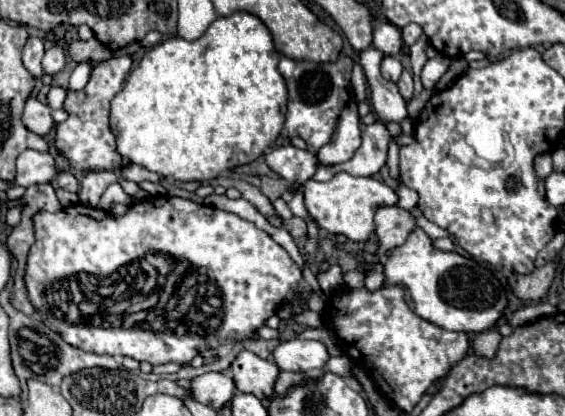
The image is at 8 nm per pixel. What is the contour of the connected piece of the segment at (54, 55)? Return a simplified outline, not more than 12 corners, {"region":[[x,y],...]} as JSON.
{"region":[[61,45],[45,51],[41,65],[47,75],[65,67]]}

